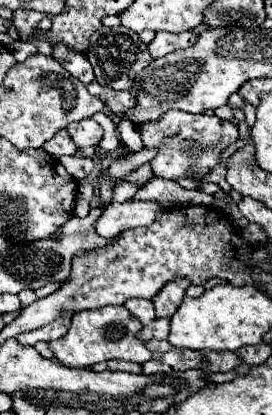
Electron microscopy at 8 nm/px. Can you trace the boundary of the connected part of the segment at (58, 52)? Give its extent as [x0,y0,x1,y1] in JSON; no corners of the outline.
[53,44,95,84]

